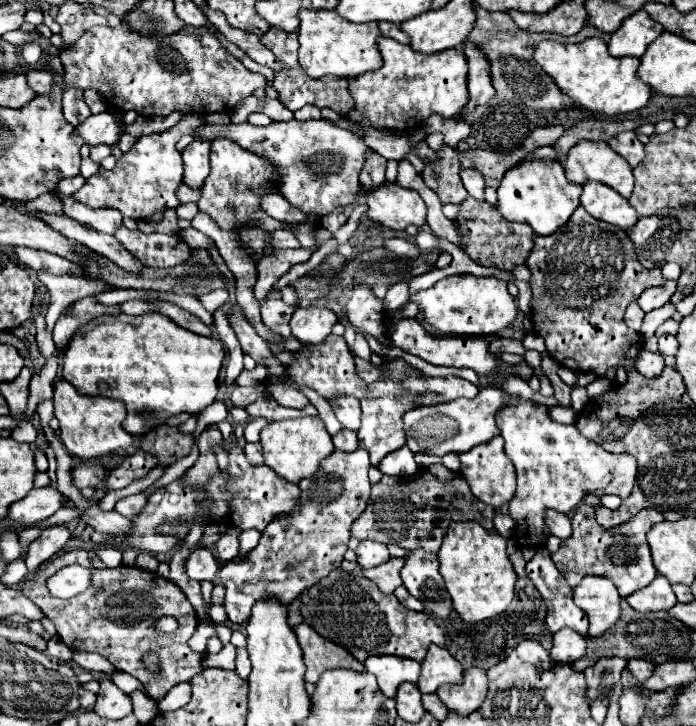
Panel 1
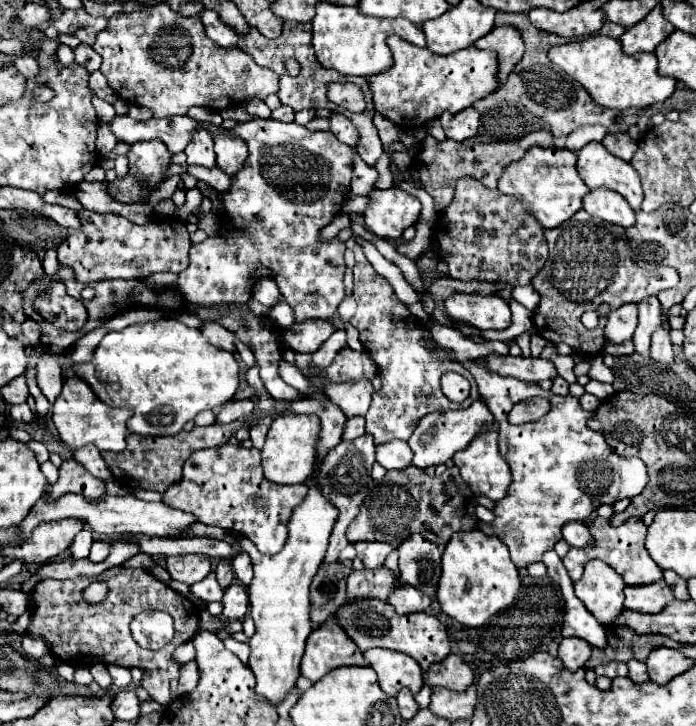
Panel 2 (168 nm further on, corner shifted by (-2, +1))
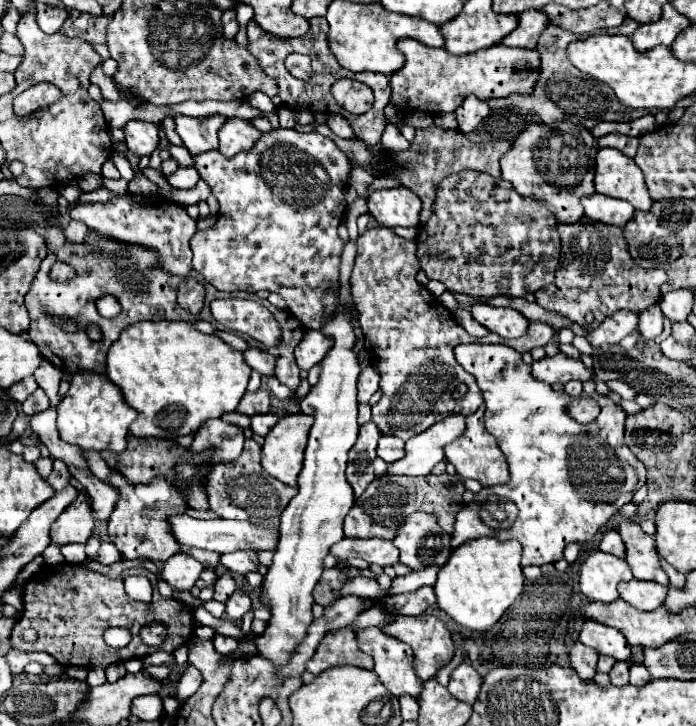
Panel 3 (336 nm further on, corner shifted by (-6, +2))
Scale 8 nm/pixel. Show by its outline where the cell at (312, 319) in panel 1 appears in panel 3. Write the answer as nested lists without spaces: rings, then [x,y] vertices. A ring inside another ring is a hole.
[[[306,330],[304,338],[296,346],[296,364],[302,370],[310,370],[314,364],[324,360],[326,352],[332,348],[332,338],[316,330]]]

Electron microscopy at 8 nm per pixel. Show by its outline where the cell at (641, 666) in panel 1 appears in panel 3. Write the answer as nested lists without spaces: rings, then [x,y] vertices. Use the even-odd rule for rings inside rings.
[[[632,664],[632,666],[630,666],[630,684],[634,684],[634,686],[644,686],[646,682],[650,682],[650,672],[646,670],[646,666],[644,666],[644,664],[640,664],[640,666]]]

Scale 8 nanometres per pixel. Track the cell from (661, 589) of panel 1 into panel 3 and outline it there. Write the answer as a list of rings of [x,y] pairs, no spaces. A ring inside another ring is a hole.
[[[630,580],[620,584],[620,596],[628,604],[632,604],[638,610],[656,610],[664,604],[664,598],[668,594],[668,586],[656,584],[656,582],[642,582],[642,580]]]

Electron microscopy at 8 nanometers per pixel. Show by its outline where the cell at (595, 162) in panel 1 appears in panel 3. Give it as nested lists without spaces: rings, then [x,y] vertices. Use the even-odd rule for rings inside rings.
[[[598,148],[594,186],[598,194],[628,200],[636,210],[650,210],[652,206],[642,170],[632,158],[614,148]]]

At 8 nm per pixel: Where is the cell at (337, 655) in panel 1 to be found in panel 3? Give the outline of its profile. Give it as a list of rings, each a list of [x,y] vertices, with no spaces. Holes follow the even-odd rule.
[[[350,626],[340,628],[336,632],[328,632],[322,638],[322,642],[318,644],[316,654],[306,664],[306,670],[312,672],[314,676],[318,676],[324,670],[340,666],[340,664],[350,664],[350,666],[358,666],[358,668],[366,668],[366,670],[372,670],[372,666],[374,666],[372,656],[364,654],[358,648],[356,634]]]

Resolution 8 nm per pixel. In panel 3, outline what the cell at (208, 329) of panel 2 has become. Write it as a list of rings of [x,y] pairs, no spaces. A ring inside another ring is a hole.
[[[248,346],[242,354],[244,354],[246,364],[252,366],[254,370],[258,370],[262,376],[274,374],[274,356],[272,354],[258,350],[258,348],[252,348],[252,346]]]

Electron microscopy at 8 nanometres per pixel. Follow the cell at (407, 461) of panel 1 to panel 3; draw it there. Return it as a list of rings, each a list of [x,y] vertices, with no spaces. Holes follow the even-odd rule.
[[[382,436],[376,452],[386,464],[392,464],[392,462],[404,458],[404,442],[396,436]]]

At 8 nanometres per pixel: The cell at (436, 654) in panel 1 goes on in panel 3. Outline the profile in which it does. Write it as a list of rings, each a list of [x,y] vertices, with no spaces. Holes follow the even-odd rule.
[[[462,662],[450,676],[450,684],[448,684],[448,690],[454,698],[458,700],[464,700],[468,704],[474,704],[478,692],[480,692],[480,684],[482,684],[482,678],[480,674],[468,664],[468,662]]]

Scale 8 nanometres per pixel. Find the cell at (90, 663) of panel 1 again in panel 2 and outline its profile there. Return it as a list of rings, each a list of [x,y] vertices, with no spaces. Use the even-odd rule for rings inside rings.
[[[108,665],[108,671],[112,675],[112,683],[118,687],[118,689],[126,689],[132,685],[132,675],[130,675],[130,669],[128,667],[120,667],[120,665]]]

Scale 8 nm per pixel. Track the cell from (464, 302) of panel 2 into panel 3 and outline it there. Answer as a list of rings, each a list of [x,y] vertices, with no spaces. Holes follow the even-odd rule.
[[[474,304],[472,316],[476,322],[486,326],[490,332],[494,332],[506,340],[520,338],[530,324],[520,312],[516,312],[512,308],[494,308],[488,304]]]

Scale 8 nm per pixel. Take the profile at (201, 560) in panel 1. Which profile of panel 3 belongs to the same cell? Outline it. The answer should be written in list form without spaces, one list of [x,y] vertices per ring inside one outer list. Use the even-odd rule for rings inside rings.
[[[174,554],[162,566],[162,578],[176,590],[190,590],[200,578],[204,564],[188,554]]]

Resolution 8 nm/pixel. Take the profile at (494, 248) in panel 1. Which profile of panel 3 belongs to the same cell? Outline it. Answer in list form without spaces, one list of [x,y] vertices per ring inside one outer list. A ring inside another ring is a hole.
[[[464,170],[444,178],[438,186],[432,218],[420,228],[416,244],[422,270],[428,278],[440,280],[450,292],[468,296],[526,296],[554,280],[560,262],[560,236],[552,212],[534,198],[520,196],[514,186],[490,174]]]

